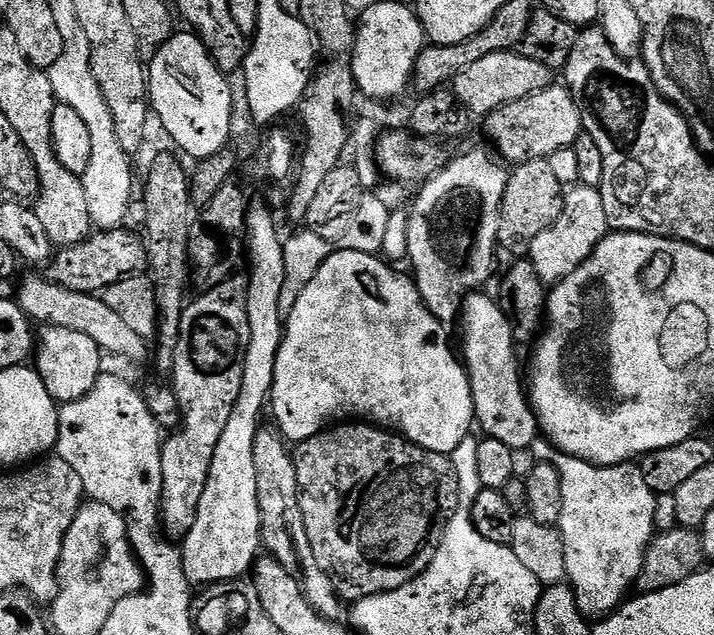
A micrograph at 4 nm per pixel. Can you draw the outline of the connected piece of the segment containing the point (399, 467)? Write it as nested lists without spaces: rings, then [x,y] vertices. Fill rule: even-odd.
[[[340,422],[331,428],[325,428],[323,432],[314,434],[314,438],[306,438],[301,444],[295,445],[294,459],[296,473],[298,474],[302,518],[306,522],[306,534],[310,538],[310,550],[314,550],[314,558],[321,570],[332,578],[336,593],[339,594],[341,600],[355,602],[390,590],[398,590],[414,578],[418,578],[431,566],[443,535],[446,534],[447,524],[459,508],[459,482],[456,477],[455,466],[445,453],[431,452],[391,430],[385,430],[367,422]]]

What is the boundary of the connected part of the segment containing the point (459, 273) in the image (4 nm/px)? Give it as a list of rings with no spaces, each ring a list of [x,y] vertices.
[[[464,152],[457,160],[449,159],[432,179],[424,181],[417,191],[421,192],[416,192],[411,201],[407,263],[412,264],[411,275],[422,302],[445,326],[451,325],[451,320],[455,321],[461,315],[464,300],[483,289],[483,284],[491,278],[496,268],[496,248],[501,247],[500,211],[510,175],[509,169],[500,164],[495,164],[484,152]]]

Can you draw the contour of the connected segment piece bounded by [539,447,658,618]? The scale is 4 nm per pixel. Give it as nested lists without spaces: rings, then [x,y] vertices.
[[[548,448],[541,450],[539,459],[550,461],[562,478],[562,518],[558,527],[566,550],[567,579],[576,589],[580,609],[586,610],[589,617],[603,618],[625,603],[627,592],[633,591],[640,577],[648,545],[657,531],[658,496],[646,486],[646,478],[635,463],[598,468],[577,456],[552,457],[553,449]]]

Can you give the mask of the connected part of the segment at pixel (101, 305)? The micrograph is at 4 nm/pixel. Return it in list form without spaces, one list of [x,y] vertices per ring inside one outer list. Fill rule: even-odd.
[[[28,276],[14,293],[14,299],[28,319],[37,325],[78,330],[78,334],[94,338],[94,342],[104,354],[113,352],[114,355],[125,356],[128,360],[144,360],[147,356],[149,359],[149,345],[138,334],[134,334],[134,330],[130,330],[130,326],[126,326],[122,317],[115,310],[110,310],[110,306],[106,306],[106,302],[99,295],[66,290],[47,279],[39,280],[36,276]]]

